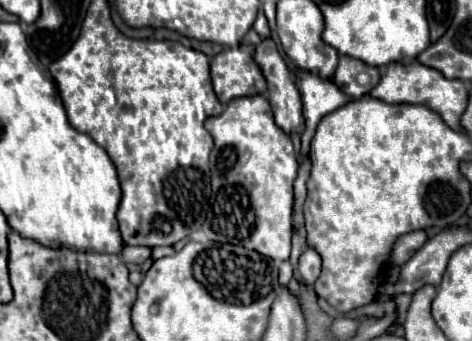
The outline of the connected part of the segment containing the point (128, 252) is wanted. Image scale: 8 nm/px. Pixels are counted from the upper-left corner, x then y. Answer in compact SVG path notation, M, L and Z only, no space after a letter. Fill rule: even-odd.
M126 247L122 249L122 259L126 263L144 263L148 257L150 257L152 249L150 247Z

